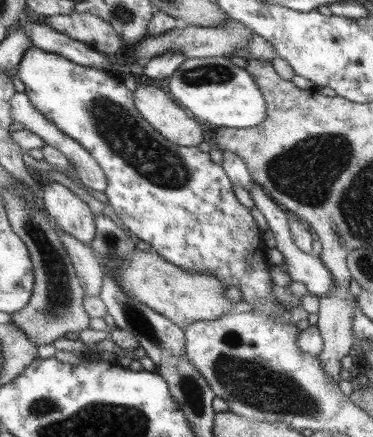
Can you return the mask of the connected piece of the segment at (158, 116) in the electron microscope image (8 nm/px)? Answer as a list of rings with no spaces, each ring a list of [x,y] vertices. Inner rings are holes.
[[[136,85],[134,103],[147,122],[165,138],[181,147],[197,147],[203,137],[203,127],[182,104],[177,104],[159,87]]]

